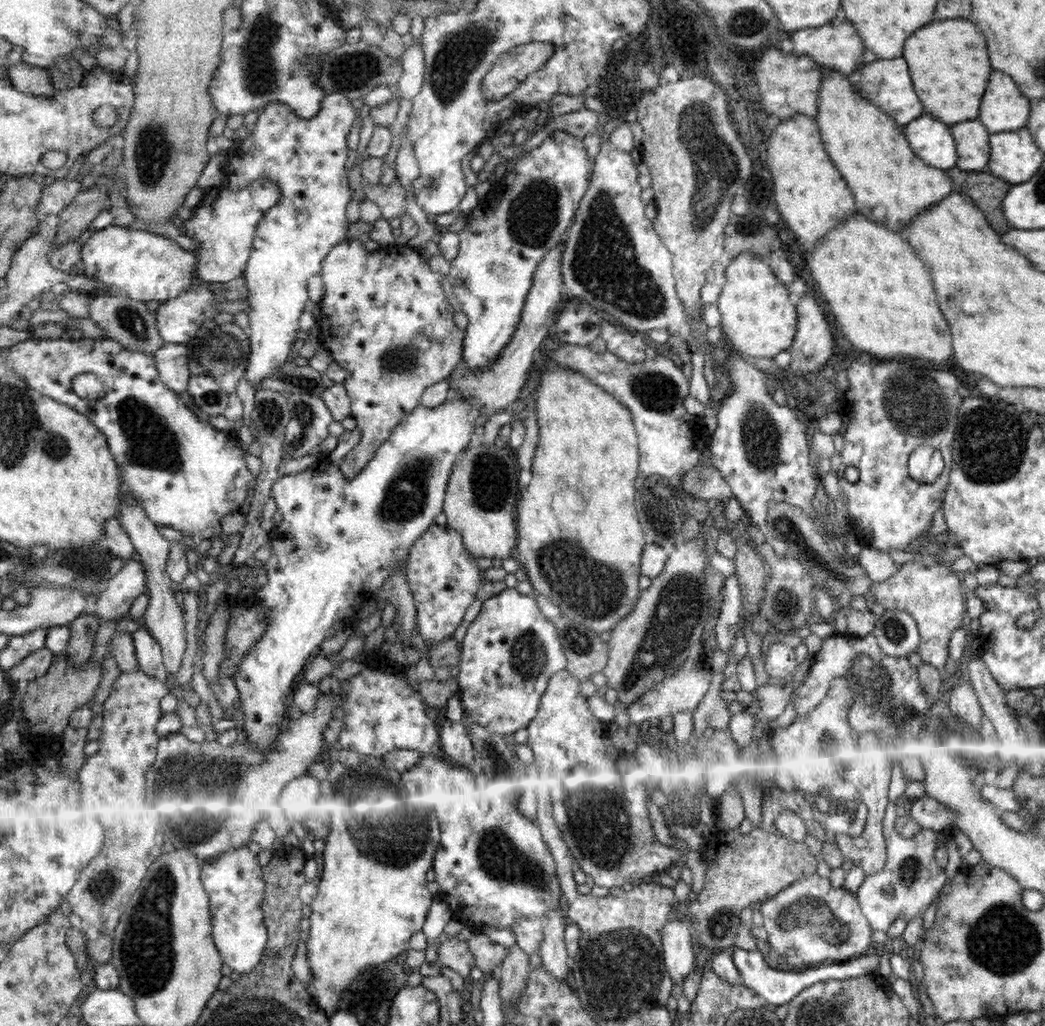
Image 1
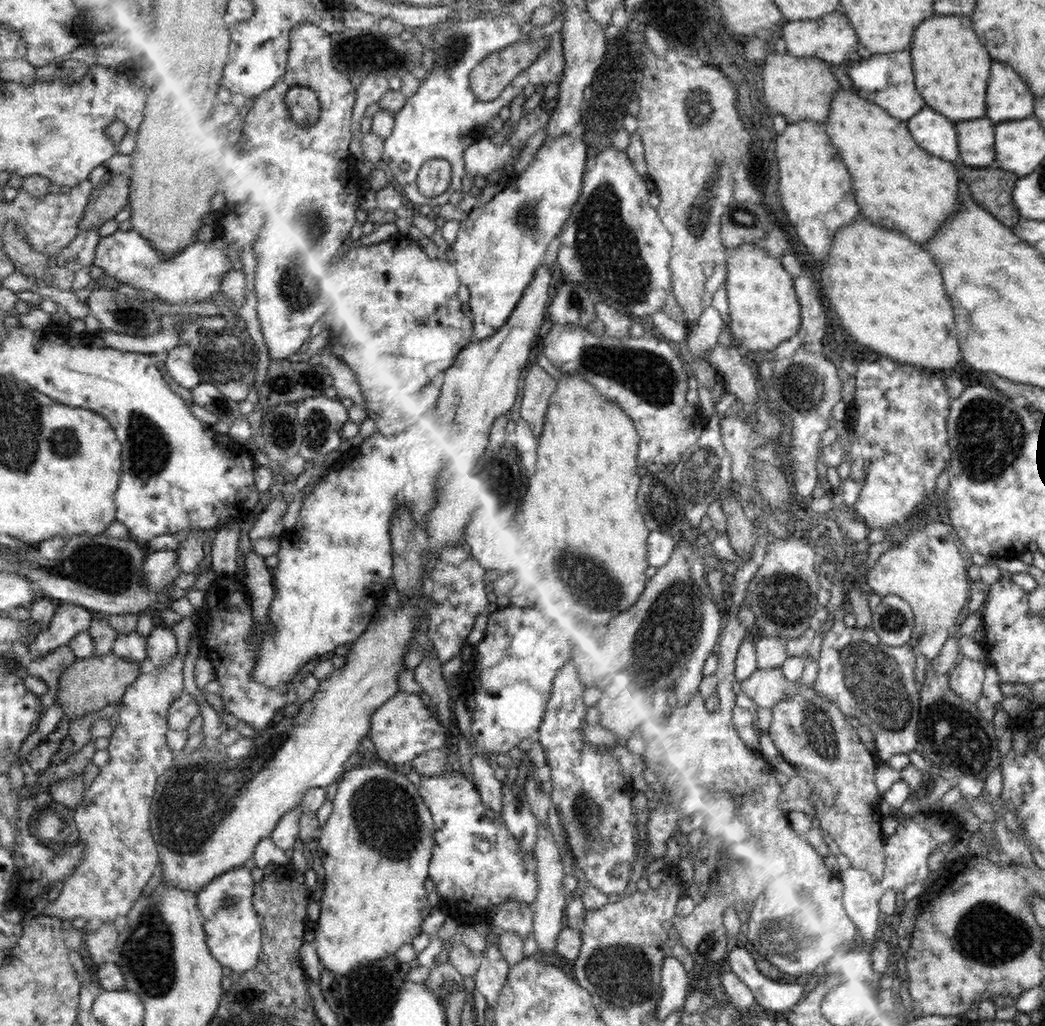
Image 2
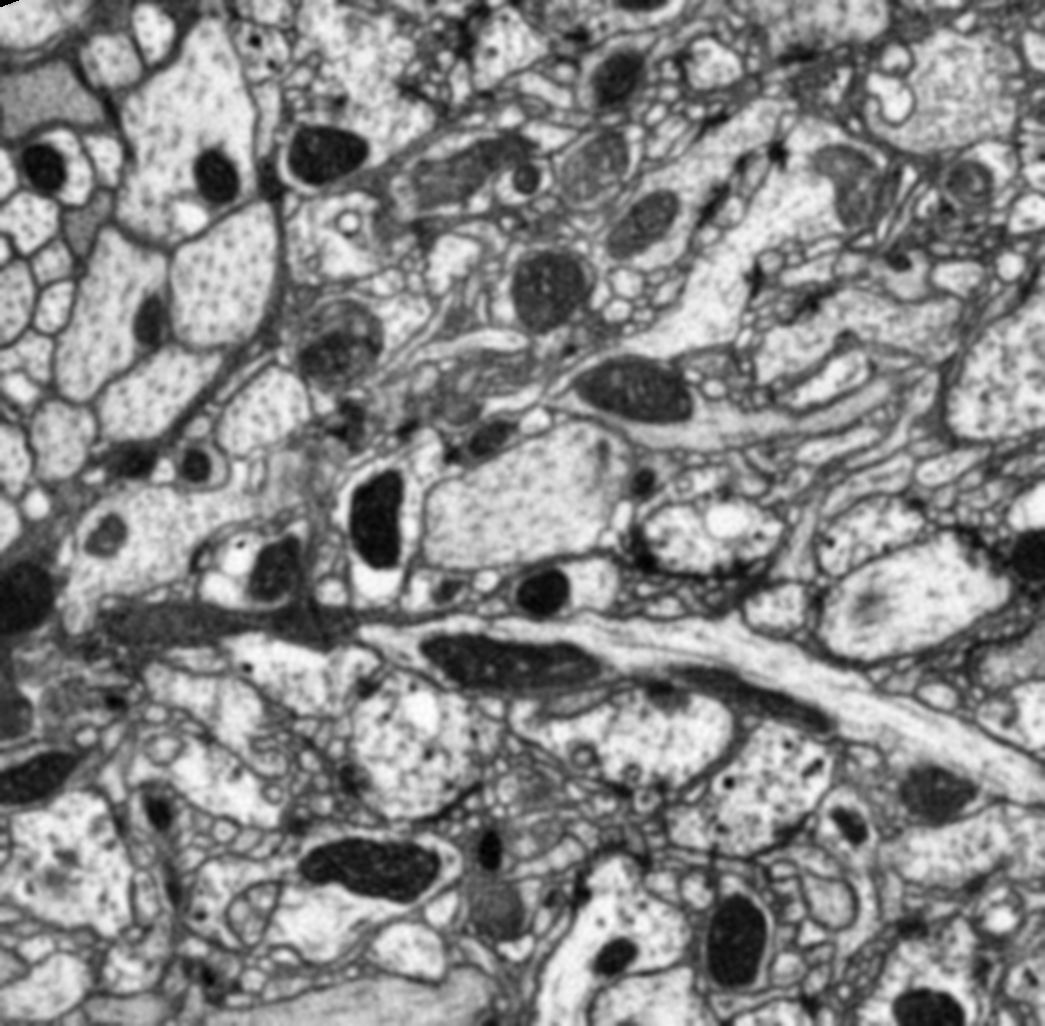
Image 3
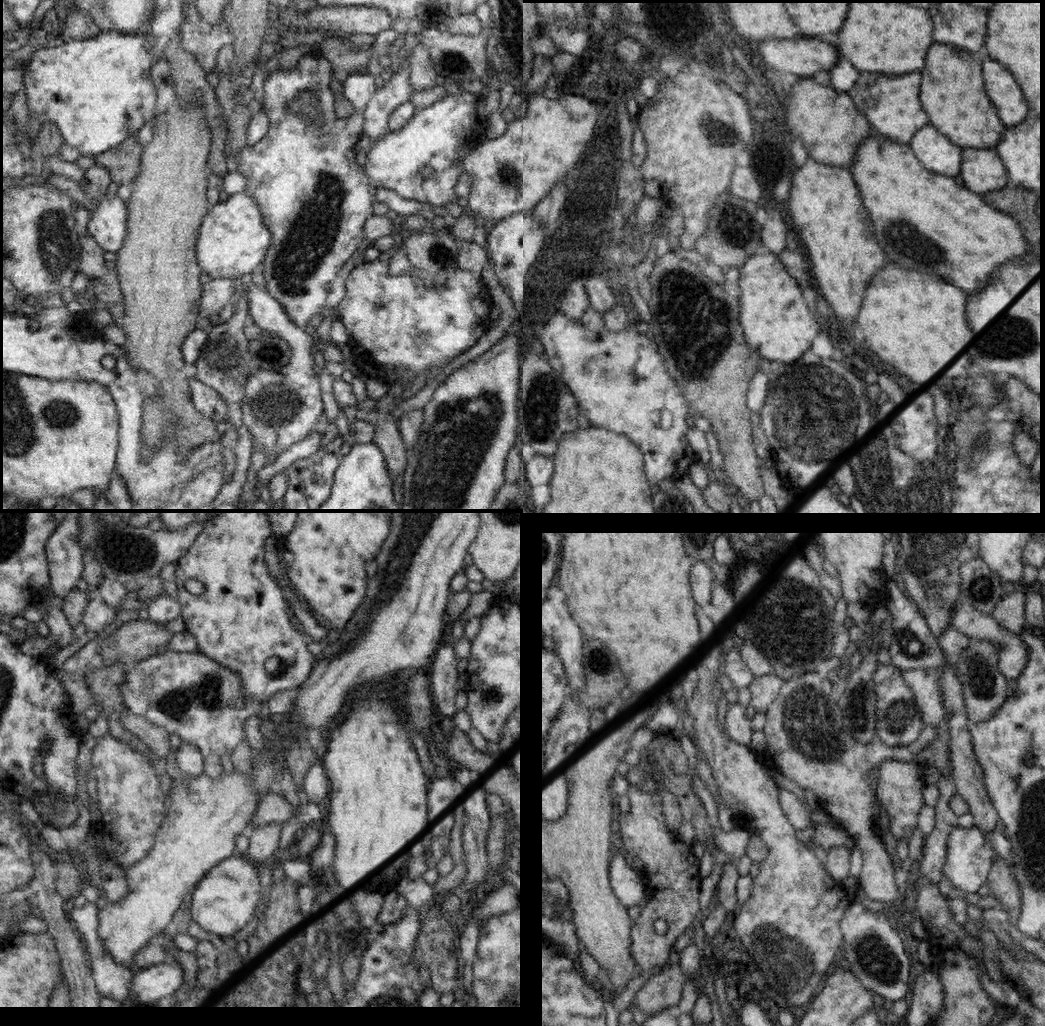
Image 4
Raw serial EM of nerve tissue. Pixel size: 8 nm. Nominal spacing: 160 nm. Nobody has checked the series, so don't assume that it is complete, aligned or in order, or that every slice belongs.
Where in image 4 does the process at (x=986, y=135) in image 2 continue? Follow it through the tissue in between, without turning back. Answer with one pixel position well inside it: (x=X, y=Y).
(x=981, y=170)

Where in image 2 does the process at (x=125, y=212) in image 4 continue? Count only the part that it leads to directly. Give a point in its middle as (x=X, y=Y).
(x=191, y=278)

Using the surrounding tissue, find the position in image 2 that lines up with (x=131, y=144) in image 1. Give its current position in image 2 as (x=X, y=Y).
(x=144, y=151)

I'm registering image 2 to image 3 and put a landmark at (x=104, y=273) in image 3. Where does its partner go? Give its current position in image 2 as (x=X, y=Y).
(x=949, y=194)

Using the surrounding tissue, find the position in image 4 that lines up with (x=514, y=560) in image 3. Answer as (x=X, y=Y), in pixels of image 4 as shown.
(x=547, y=499)

